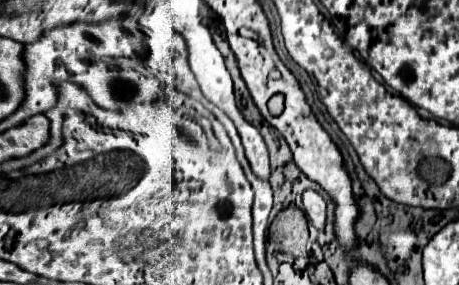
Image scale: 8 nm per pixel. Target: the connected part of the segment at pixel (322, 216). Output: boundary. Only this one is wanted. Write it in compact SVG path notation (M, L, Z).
M307 190L303 194L303 208L305 208L305 214L307 214L309 222L317 230L323 230L325 228L325 220L327 220L327 204L321 198L321 194L317 194L315 190Z

